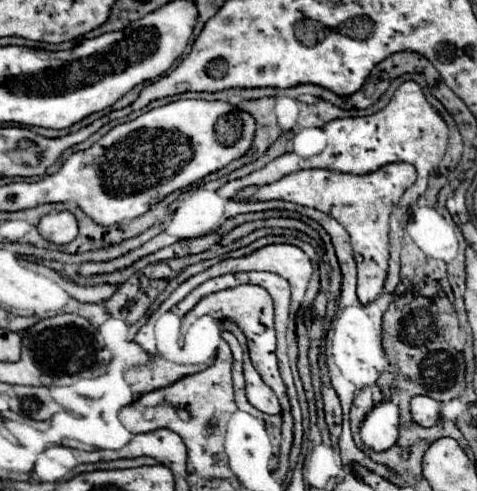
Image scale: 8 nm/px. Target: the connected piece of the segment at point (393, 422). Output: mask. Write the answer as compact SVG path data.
M391 401L377 405L361 425L361 439L373 451L387 451L399 437L399 409Z

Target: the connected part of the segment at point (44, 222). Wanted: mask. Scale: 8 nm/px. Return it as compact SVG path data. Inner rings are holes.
M69 211L49 213L39 221L39 233L55 245L67 245L77 237L77 221Z

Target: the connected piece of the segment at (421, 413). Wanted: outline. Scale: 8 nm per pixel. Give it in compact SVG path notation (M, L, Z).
M415 395L411 399L413 421L421 427L433 427L439 421L439 403L427 395Z

